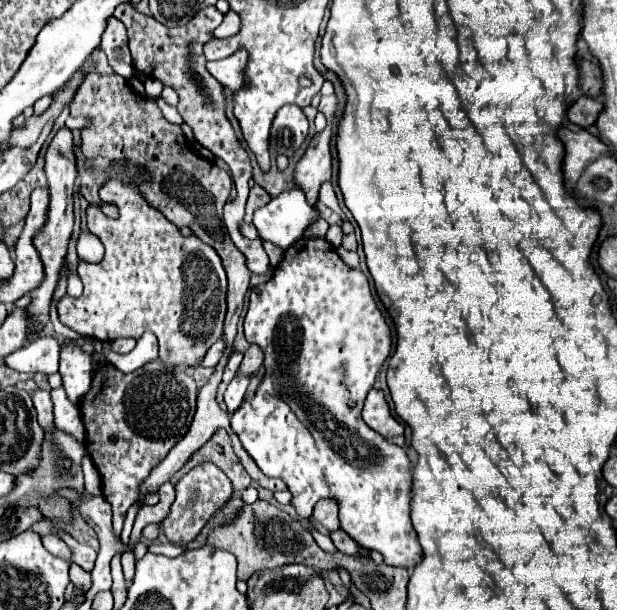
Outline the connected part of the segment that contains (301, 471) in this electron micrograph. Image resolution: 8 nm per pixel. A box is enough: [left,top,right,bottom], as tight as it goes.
[230,238,422,570]

